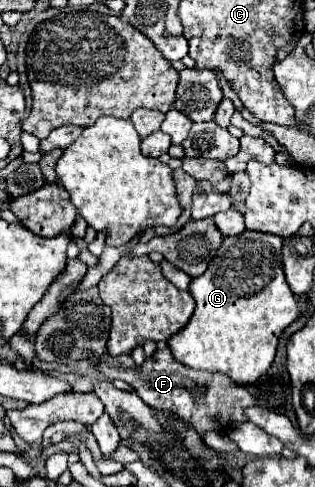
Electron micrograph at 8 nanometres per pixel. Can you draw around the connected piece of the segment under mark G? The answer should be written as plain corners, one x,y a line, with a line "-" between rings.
251,230
223,240
207,272
191,280
189,292
197,304
193,322
167,342
177,362
223,372
237,384
251,384
269,370
281,332
299,316
295,294
283,274
281,246
281,236

